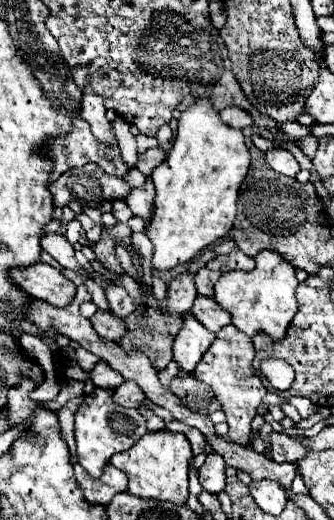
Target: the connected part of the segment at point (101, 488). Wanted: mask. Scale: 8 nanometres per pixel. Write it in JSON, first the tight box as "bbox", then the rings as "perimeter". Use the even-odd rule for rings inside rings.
{"bbox":[73,462,127,504],"perimeter":[[[73,462],[73,470],[75,470],[75,480],[79,484],[79,488],[83,490],[85,500],[89,500],[91,504],[109,504],[111,498],[123,490],[127,490],[127,476],[117,470],[113,464],[107,464],[107,468],[103,470],[103,474],[99,478],[87,476],[87,472],[83,472],[83,466]]]}

